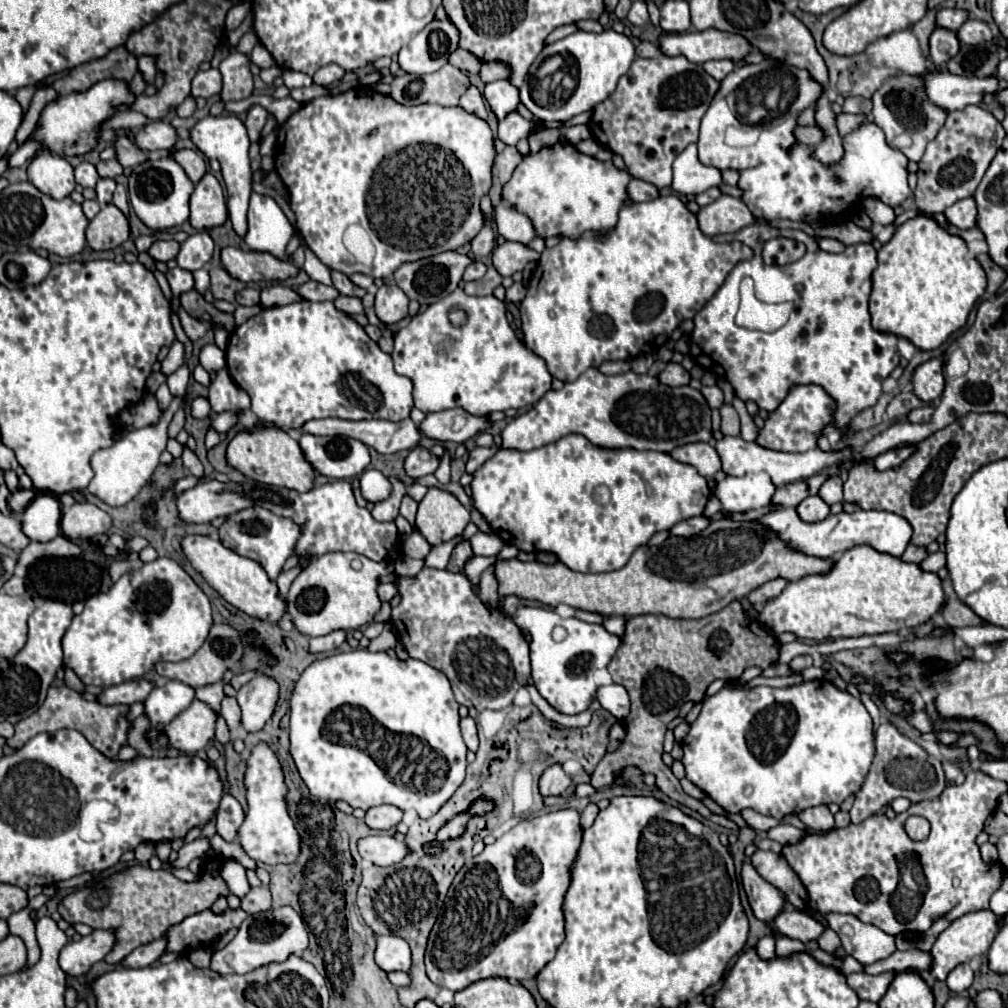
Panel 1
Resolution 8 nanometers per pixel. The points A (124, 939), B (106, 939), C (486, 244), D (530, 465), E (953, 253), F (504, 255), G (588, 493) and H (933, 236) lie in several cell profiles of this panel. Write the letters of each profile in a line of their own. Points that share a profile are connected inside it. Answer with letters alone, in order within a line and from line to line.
A
B
C
D G
E H
F

